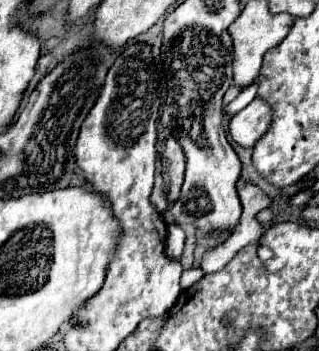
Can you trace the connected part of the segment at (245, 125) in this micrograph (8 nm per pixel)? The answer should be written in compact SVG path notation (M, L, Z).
M253 99L243 111L239 111L231 123L229 133L235 143L241 147L253 147L257 139L269 129L271 125L271 107L263 103L263 99Z

